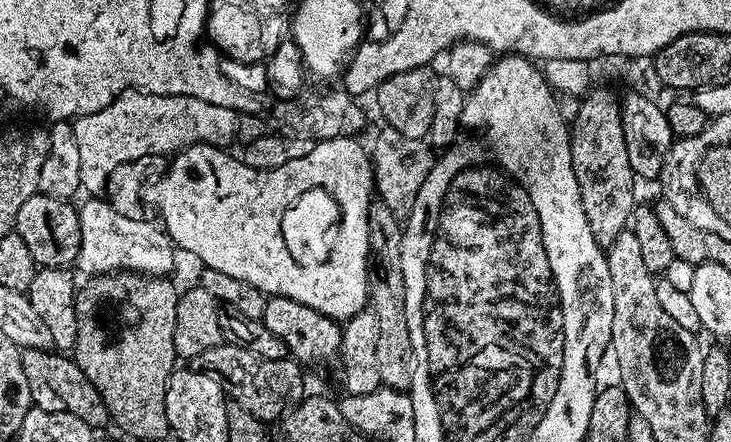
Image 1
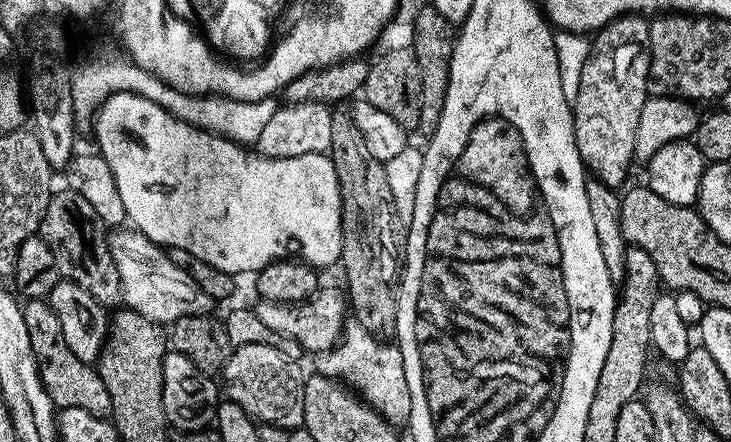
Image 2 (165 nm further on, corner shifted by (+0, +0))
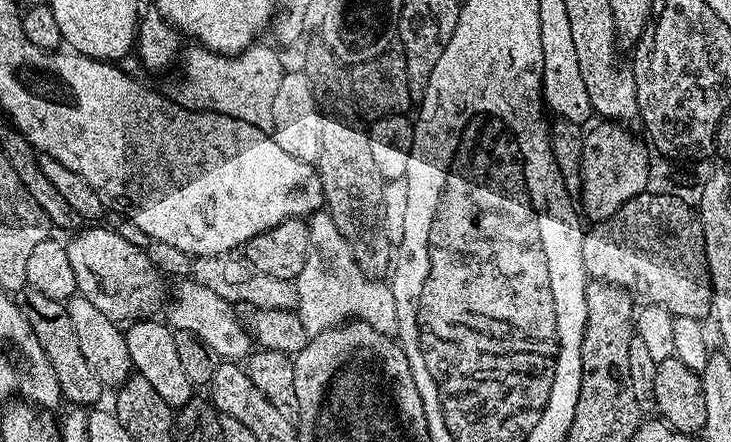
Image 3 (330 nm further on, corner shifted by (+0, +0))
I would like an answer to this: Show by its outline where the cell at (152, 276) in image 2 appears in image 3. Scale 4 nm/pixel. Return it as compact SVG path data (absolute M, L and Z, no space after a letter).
M188 278L176 288L176 301L169 303L166 308L167 323L176 330L190 330L196 332L198 338L217 357L228 362L240 362L253 351L253 334L247 327L240 325L236 317L237 309L226 298L218 298L214 290L206 290L206 286L197 284L195 280Z

